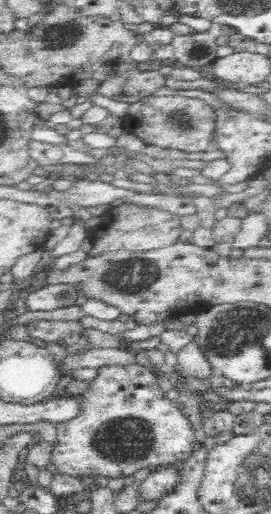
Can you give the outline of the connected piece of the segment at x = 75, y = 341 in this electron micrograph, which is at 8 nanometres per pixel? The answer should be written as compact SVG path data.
M36 319L29 320L24 326L31 338L54 342L65 350L68 358L77 358L93 348L91 337L89 337L89 328L85 327L81 321Z

